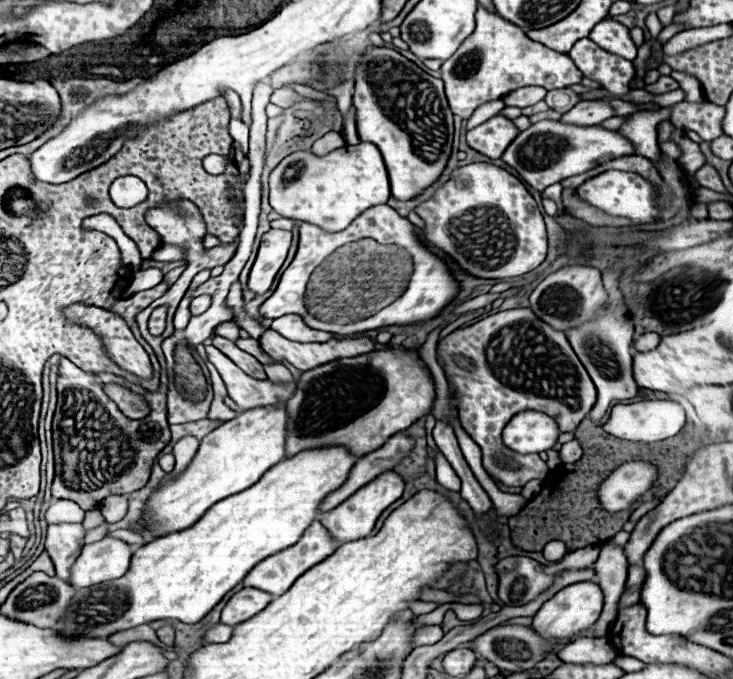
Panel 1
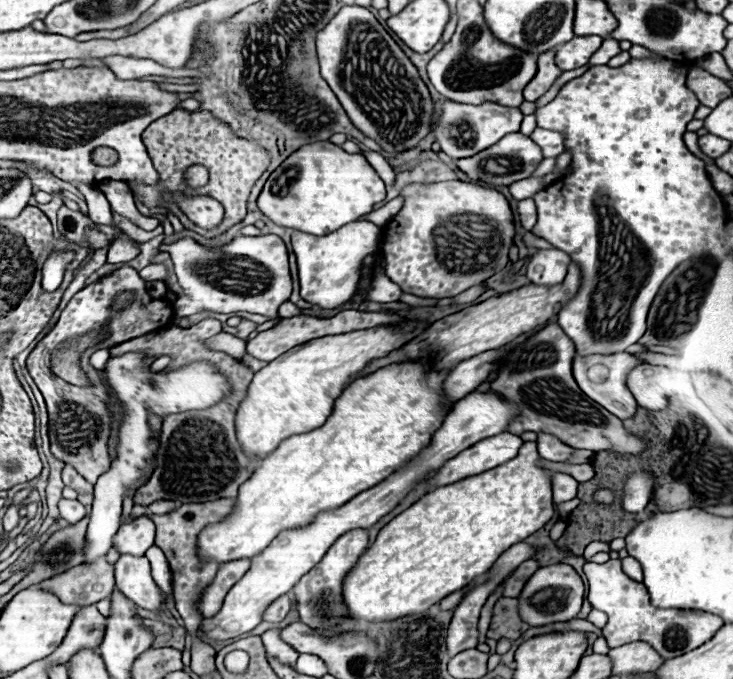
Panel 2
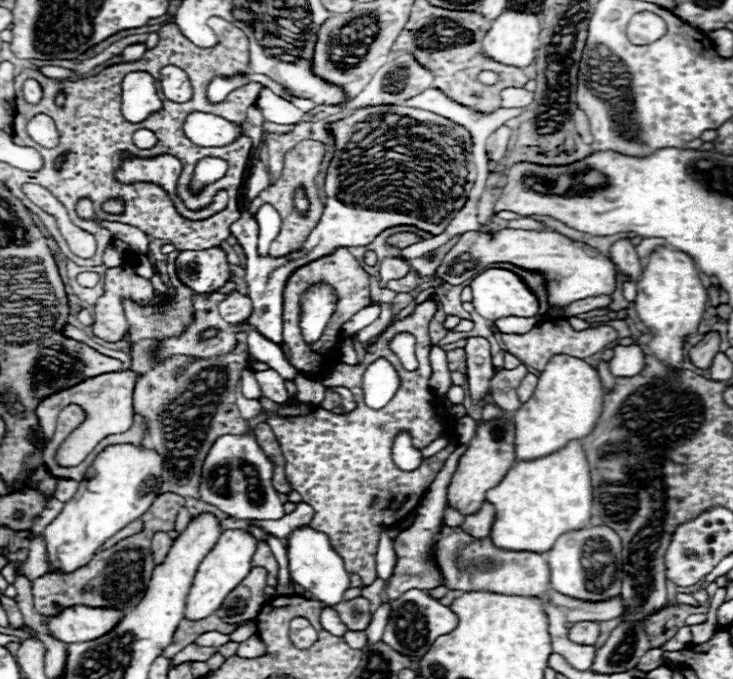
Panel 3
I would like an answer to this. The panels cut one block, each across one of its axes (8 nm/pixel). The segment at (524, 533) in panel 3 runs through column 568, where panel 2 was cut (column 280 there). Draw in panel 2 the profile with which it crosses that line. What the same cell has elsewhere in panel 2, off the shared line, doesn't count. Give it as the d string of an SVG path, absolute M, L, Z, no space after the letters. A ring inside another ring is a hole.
M414 360L390 364L372 372L372 376L356 378L336 398L332 416L328 416L328 420L320 428L314 428L312 432L304 432L300 436L290 436L288 440L280 442L280 448L276 448L276 452L260 460L252 478L240 486L236 510L220 524L212 524L204 528L204 532L200 532L200 556L204 560L214 558L218 564L252 558L260 554L282 530L310 524L318 512L340 508L356 494L380 484L390 474L400 470L432 442L434 432L442 426L442 420L448 414L448 400L444 400L444 390L440 388L444 376L448 376L448 372L432 372L426 362Z

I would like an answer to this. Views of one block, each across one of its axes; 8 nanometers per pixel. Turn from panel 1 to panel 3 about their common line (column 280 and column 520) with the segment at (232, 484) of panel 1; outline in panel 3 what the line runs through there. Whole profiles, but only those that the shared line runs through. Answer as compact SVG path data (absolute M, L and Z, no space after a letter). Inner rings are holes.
M558 354L552 356L544 372L538 376L538 386L530 400L526 400L516 412L516 460L534 460L564 448L570 440L584 438L594 430L598 416L602 414L604 388L600 374L594 366L582 358Z

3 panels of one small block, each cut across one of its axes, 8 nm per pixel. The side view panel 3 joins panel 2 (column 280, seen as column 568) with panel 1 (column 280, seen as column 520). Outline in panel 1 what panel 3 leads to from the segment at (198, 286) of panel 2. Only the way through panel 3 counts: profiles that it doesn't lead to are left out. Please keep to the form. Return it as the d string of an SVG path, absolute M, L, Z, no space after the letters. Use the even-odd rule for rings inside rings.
M270 230L262 236L262 248L258 250L258 258L248 278L248 288L256 296L270 290L282 262L286 260L290 240L292 234L288 230Z

